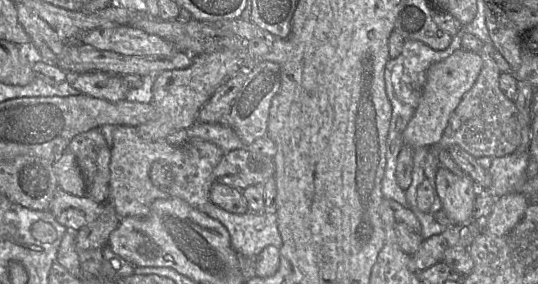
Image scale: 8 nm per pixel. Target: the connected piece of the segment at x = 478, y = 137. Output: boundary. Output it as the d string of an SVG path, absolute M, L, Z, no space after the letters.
M489 43L483 44L479 53L482 59L481 72L470 91L450 116L441 139L428 152L439 156L441 151L458 147L475 159L495 159L513 154L520 145L515 102L506 100L499 91L500 70L492 56Z

